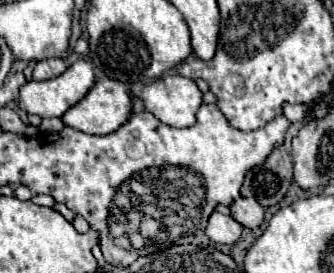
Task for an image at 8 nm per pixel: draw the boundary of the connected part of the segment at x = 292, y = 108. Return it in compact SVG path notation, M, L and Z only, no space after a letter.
M285 104L283 108L283 116L289 120L289 122L297 122L301 118L305 118L307 114L307 104Z

